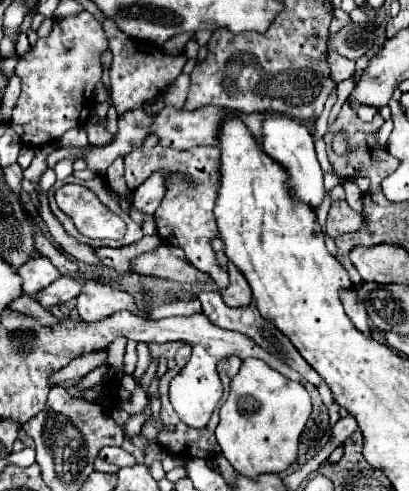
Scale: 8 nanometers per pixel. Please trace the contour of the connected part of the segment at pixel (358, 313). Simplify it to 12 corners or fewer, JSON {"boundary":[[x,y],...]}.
{"boundary":[[354,291],[340,295],[344,311],[360,333],[372,337],[368,315]]}

